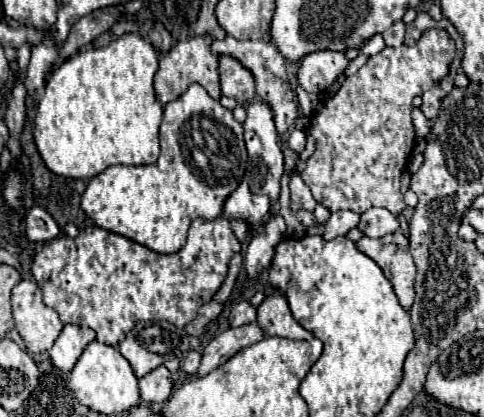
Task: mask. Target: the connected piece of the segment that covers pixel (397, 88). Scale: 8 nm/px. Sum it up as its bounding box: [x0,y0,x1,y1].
[299,29,455,215]

